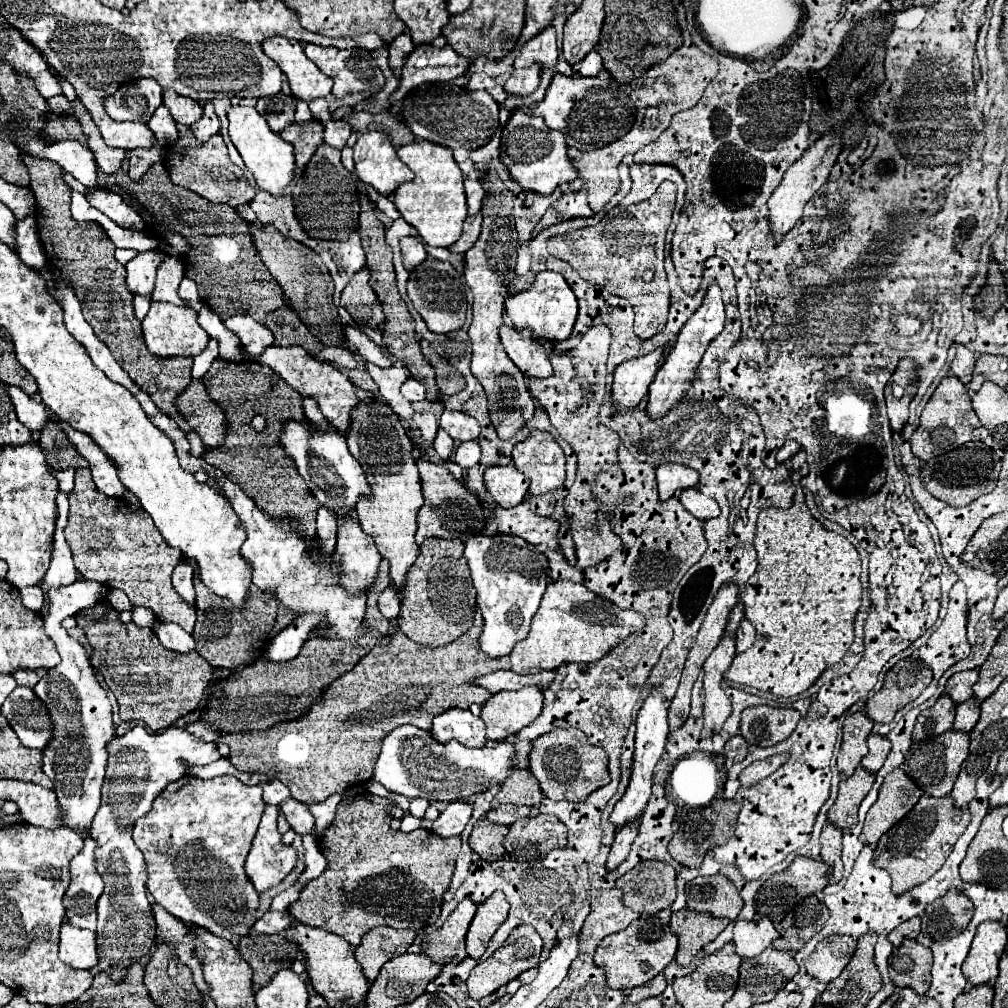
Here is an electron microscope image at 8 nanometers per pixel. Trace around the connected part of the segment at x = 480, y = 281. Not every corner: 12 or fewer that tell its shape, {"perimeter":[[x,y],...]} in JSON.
{"perimeter":[[482,172],[482,232],[464,254],[474,294],[472,374],[492,424],[510,438],[534,416],[526,378],[506,356],[516,276],[514,194]]}

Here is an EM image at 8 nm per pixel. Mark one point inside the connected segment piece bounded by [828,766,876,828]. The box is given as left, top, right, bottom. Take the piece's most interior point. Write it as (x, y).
(853, 790)

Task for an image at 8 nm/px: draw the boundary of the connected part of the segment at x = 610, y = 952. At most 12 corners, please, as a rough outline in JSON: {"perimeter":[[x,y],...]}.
{"perimeter":[[644,914],[606,936],[594,962],[632,990],[674,960],[668,920]]}

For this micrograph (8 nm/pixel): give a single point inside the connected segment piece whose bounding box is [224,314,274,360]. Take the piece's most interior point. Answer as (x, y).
(255, 338)

